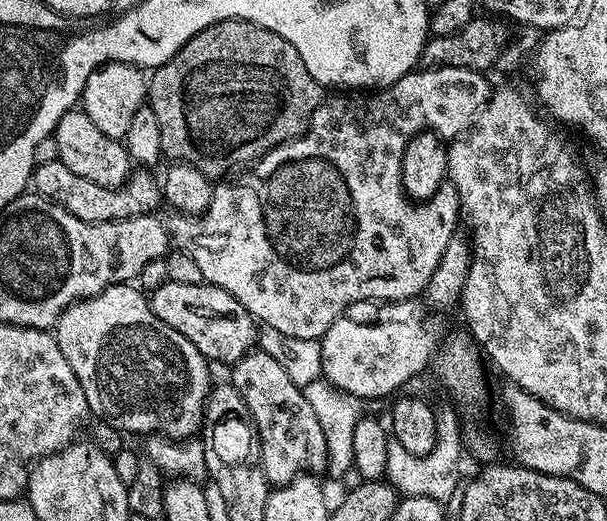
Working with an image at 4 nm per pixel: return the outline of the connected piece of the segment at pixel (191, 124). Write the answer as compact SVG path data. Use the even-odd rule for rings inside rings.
M226 19L221 23L214 23L206 27L204 31L198 31L181 50L173 56L169 62L162 63L160 67L154 68L149 79L149 107L155 112L157 125L160 129L160 149L164 156L171 158L175 163L188 163L190 167L201 169L207 178L212 181L223 181L231 177L234 171L243 171L250 163L255 163L258 159L270 156L276 147L283 146L284 143L292 142L306 132L311 125L311 118L317 108L322 107L325 102L325 88L322 83L305 69L305 61L301 61L301 53L285 41L277 33L273 33L264 27L258 27L255 23L246 23L243 19Z

